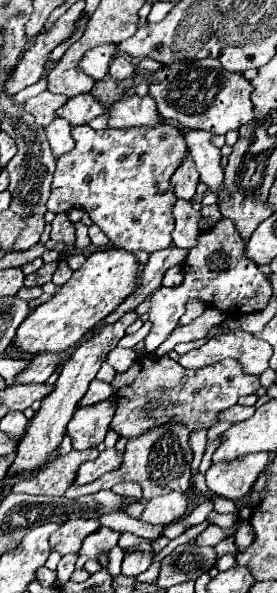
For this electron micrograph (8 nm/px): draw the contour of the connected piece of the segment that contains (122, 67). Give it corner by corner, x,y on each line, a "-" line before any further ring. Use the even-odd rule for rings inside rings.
119,54
113,58
111,62
111,68
109,68
109,74
115,78
115,80
127,80
127,78
133,78
137,72
137,66
125,56
125,54

